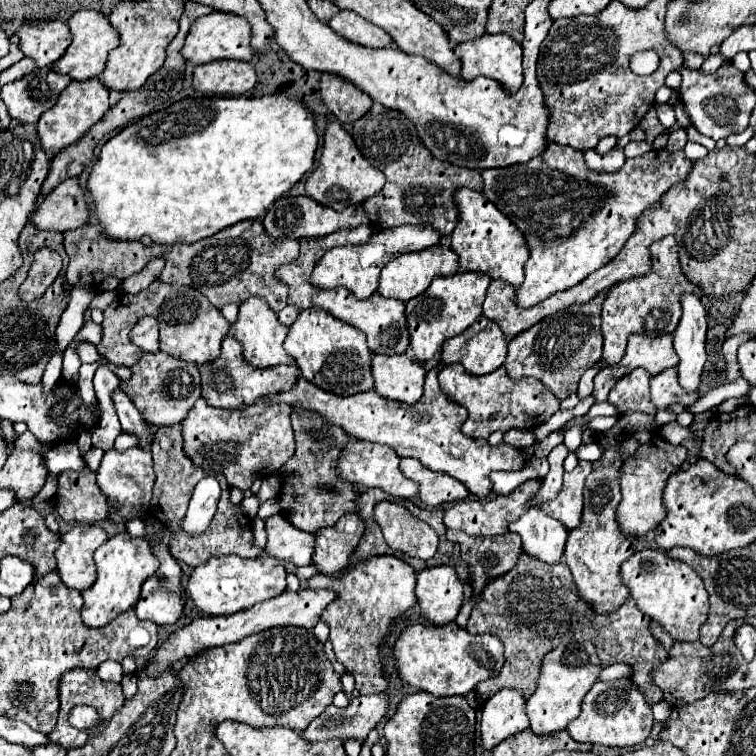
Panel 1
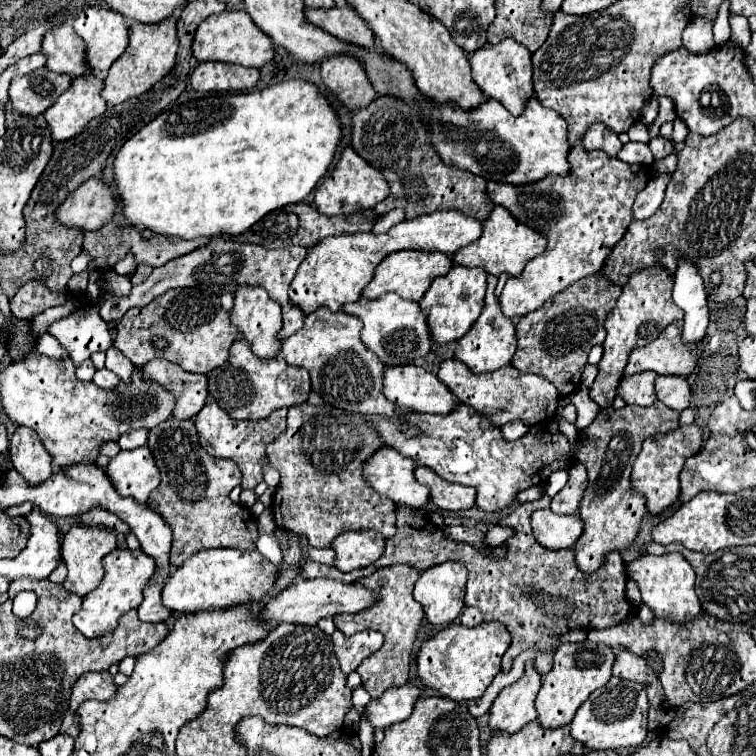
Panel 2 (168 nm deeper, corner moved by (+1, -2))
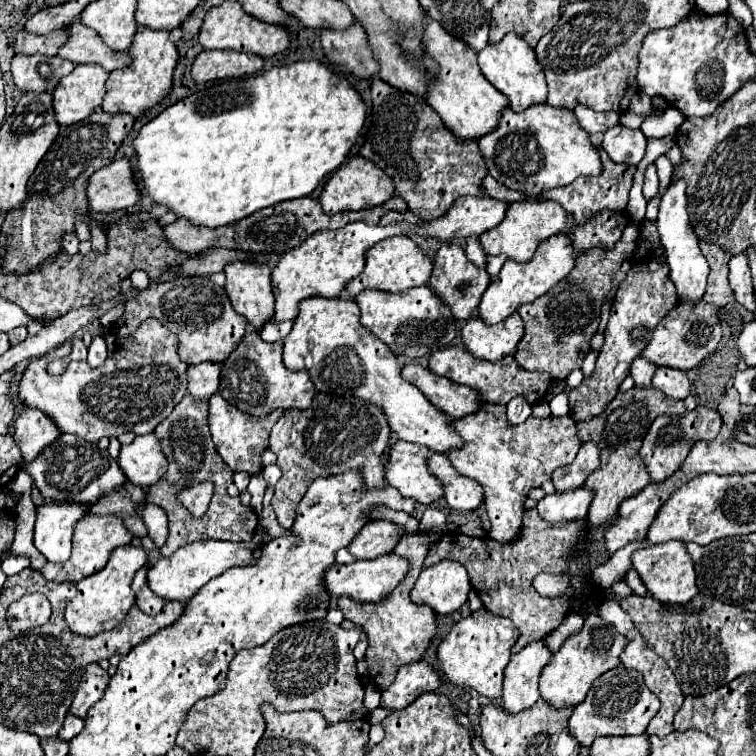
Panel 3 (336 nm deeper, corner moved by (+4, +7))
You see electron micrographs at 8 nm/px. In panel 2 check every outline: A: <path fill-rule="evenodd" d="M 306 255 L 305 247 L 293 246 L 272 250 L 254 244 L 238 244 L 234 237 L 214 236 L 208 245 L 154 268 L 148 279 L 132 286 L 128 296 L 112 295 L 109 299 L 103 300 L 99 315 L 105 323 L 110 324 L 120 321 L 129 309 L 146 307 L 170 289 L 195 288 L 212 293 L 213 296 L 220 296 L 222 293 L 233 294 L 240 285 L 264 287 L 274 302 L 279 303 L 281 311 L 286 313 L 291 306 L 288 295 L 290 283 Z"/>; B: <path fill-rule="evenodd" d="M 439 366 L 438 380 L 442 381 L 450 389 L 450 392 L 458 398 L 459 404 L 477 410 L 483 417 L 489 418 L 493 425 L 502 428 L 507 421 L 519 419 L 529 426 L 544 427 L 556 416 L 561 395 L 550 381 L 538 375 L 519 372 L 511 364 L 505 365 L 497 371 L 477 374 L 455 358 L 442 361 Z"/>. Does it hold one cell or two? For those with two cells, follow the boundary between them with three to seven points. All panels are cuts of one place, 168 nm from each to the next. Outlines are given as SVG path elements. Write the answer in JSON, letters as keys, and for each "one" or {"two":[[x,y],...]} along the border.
{"A":"one","B":"one"}

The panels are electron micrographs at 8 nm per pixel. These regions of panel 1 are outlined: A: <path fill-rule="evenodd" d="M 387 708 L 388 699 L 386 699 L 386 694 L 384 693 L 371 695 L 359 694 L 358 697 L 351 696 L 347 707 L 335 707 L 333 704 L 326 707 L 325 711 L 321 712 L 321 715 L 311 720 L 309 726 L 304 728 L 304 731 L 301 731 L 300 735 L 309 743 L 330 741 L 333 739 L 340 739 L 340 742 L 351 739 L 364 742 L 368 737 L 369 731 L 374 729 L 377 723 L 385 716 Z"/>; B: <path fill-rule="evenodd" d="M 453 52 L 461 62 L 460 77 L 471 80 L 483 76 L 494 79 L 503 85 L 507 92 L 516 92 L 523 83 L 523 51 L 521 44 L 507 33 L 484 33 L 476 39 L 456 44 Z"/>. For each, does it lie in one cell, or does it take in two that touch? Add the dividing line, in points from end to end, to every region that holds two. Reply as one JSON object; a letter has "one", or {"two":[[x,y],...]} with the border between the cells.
{"A":"one","B":"one"}

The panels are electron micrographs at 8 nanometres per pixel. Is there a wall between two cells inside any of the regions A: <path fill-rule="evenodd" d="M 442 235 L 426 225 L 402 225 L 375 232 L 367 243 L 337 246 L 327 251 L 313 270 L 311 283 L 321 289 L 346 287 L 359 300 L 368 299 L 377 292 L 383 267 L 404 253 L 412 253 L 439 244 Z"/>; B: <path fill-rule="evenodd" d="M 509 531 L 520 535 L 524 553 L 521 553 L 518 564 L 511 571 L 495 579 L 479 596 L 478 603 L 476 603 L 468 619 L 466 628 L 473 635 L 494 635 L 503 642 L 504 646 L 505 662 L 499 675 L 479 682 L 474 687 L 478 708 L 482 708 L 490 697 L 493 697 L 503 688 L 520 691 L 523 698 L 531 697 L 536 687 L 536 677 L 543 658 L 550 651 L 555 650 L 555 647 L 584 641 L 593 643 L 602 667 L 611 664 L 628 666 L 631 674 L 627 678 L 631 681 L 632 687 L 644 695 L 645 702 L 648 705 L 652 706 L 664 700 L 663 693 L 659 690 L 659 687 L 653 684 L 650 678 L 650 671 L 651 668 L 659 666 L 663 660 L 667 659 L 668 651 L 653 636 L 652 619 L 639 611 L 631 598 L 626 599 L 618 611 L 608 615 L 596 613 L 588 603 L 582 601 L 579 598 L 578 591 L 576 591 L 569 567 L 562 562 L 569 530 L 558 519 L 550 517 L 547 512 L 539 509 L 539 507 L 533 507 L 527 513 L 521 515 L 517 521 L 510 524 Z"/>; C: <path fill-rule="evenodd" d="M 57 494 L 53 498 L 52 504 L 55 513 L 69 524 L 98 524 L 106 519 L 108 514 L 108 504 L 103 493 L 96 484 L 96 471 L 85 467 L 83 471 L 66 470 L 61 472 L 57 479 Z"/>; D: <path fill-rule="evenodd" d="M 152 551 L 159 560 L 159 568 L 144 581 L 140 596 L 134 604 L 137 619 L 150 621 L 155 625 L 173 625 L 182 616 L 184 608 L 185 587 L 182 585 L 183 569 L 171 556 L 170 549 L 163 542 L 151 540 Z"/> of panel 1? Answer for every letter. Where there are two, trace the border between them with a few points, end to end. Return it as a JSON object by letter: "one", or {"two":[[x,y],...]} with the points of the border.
{"A":"one","B":{"two":[[524,552],[548,564],[561,562]]},"C":"one","D":"one"}

